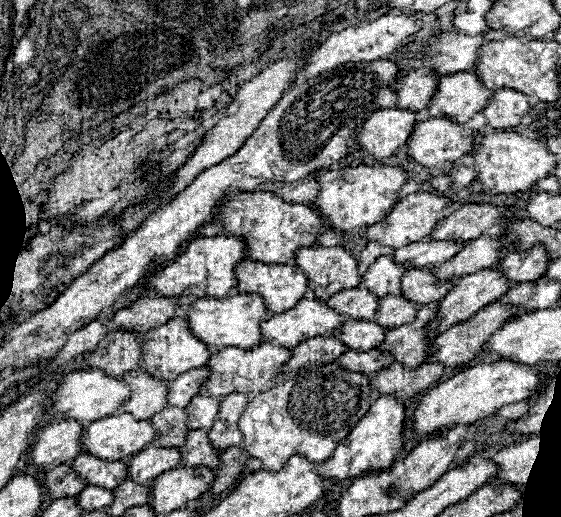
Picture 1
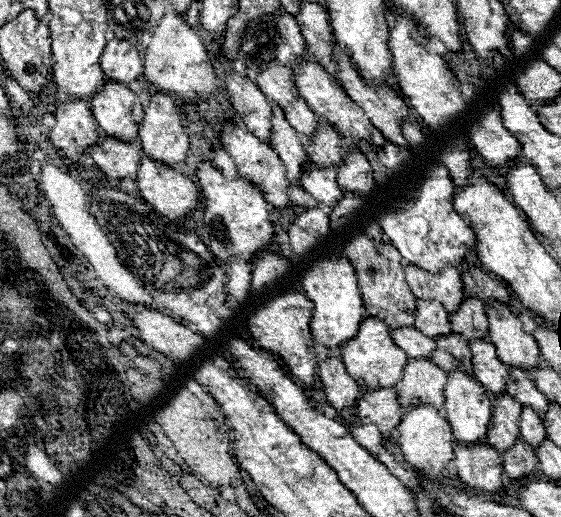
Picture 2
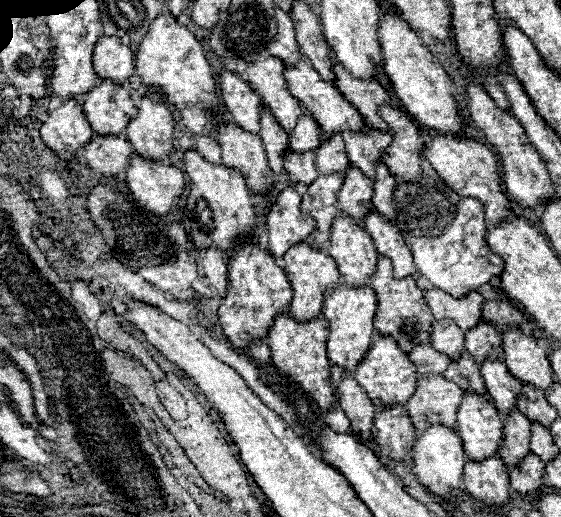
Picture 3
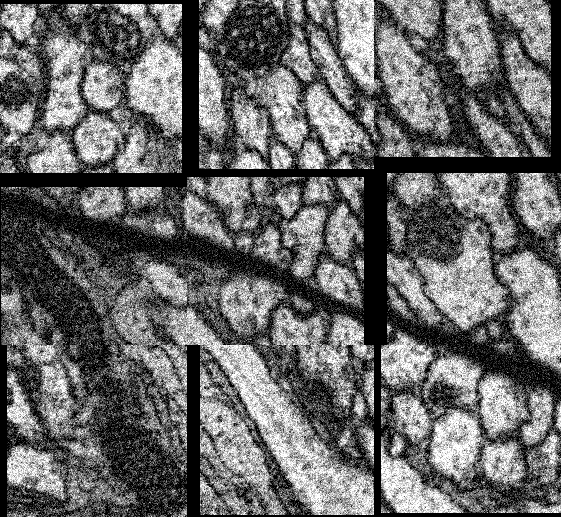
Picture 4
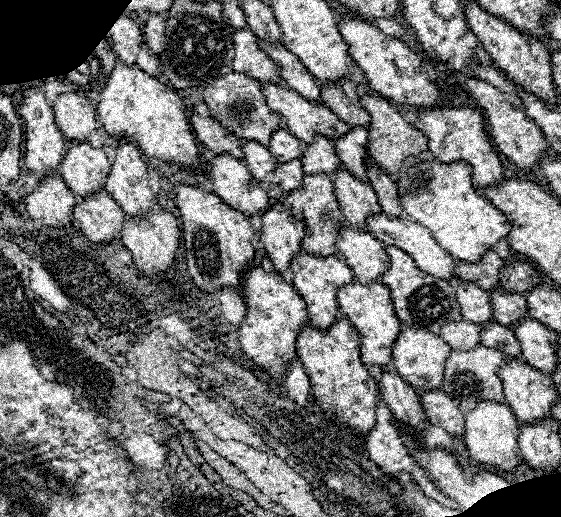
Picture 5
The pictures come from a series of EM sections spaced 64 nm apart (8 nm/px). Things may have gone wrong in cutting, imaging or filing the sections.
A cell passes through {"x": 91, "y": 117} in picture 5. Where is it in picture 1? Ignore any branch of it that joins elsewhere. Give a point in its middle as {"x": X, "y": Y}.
{"x": 506, "y": 109}

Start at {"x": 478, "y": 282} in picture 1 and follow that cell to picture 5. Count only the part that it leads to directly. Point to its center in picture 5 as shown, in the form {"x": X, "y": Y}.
{"x": 307, "y": 122}

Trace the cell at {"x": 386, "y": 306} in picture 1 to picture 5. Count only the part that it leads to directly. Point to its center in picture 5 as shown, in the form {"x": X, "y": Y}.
{"x": 320, "y": 156}

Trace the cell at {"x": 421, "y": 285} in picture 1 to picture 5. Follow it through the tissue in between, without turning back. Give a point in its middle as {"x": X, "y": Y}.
{"x": 284, "y": 148}

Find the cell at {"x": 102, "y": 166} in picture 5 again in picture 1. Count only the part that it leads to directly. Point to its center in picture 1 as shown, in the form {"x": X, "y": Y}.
{"x": 456, "y": 98}

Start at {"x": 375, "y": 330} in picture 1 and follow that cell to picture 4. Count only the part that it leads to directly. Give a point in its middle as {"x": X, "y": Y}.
{"x": 343, "y": 234}

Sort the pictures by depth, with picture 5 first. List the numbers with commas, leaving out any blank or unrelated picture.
5, 4, 3, 2, 1

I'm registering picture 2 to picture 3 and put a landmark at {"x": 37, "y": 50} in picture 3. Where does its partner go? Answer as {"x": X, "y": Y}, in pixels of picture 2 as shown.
{"x": 45, "y": 57}

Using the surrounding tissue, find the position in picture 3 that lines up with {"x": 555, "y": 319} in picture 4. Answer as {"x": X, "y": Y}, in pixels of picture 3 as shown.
{"x": 553, "y": 290}

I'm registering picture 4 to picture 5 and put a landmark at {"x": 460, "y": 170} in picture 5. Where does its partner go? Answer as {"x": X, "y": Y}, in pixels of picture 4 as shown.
{"x": 481, "y": 237}

